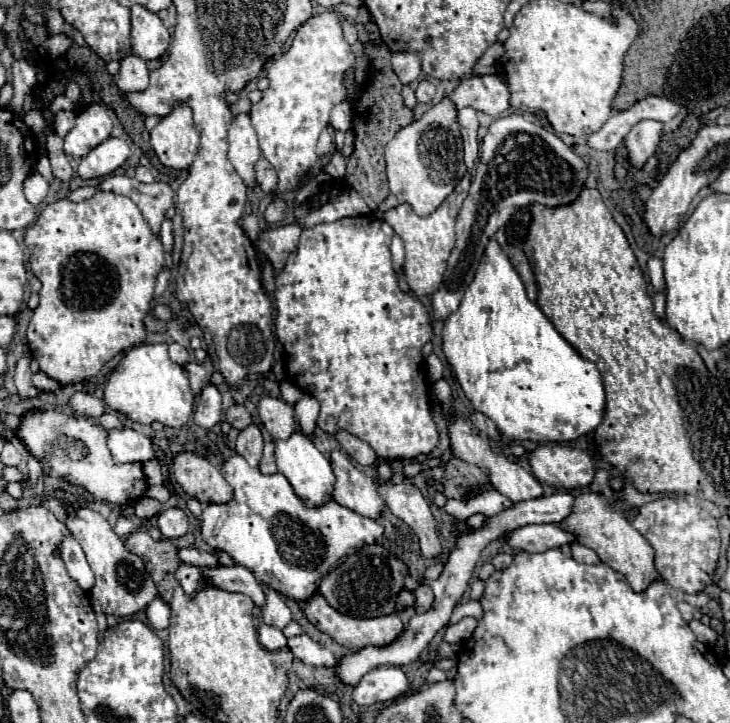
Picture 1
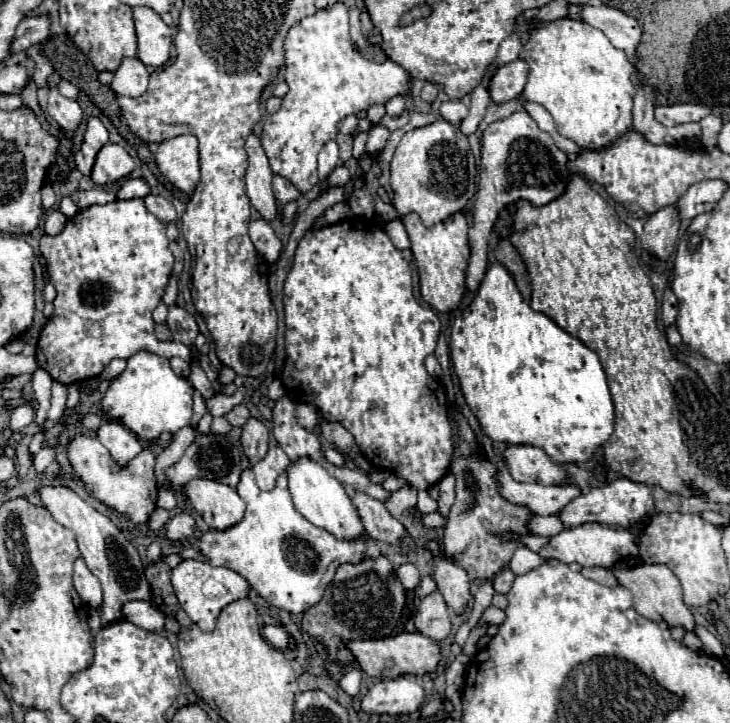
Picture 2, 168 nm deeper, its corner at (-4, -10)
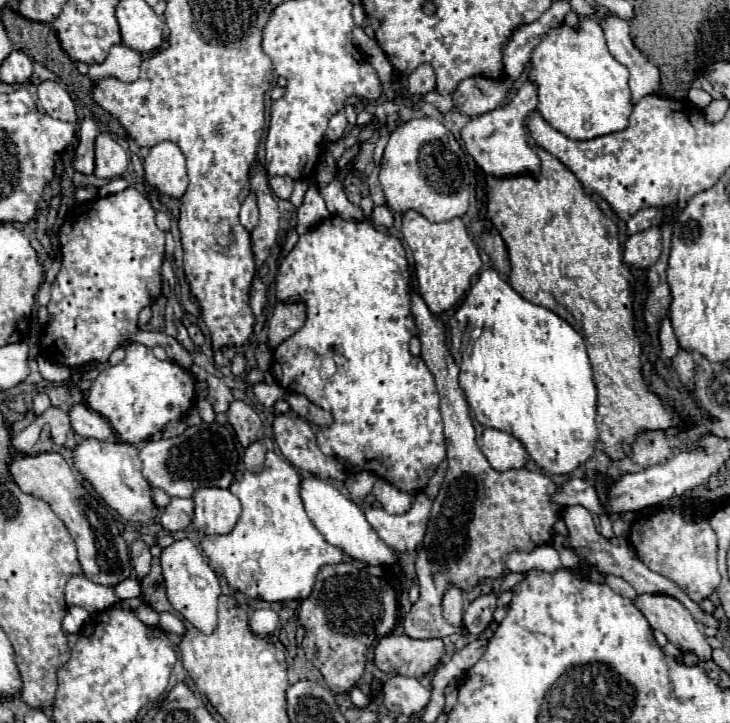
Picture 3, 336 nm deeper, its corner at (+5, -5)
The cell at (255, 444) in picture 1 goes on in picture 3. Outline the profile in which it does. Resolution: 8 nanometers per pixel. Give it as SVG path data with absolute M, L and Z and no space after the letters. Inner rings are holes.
M238 399L232 401L226 415L228 415L228 421L234 427L236 437L242 447L248 447L262 437L262 421L260 421L258 413L244 401L238 401Z

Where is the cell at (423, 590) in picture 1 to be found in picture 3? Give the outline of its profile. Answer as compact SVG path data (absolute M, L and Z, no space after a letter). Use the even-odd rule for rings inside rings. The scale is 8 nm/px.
M408 281L410 285L410 307L416 321L416 327L420 331L422 341L422 359L426 361L428 369L436 377L438 393L440 393L440 411L444 419L444 435L448 445L448 471L446 481L440 485L440 493L434 499L432 513L428 519L428 533L424 535L424 543L416 557L416 579L420 587L420 599L412 605L410 613L404 619L404 633L412 639L434 639L434 637L446 637L452 633L458 633L452 625L446 623L442 617L442 597L448 587L458 587L460 591L472 591L480 581L484 579L498 579L506 573L506 557L514 551L532 551L540 545L550 545L554 537L554 523L562 517L564 507L552 501L552 495L558 491L558 485L544 473L534 473L526 467L522 469L510 469L510 471L496 471L490 467L488 459L480 451L476 443L474 425L470 419L470 409L464 397L464 391L458 385L460 367L456 365L448 345L446 345L446 327L444 323L430 313L424 299L412 289L414 281Z

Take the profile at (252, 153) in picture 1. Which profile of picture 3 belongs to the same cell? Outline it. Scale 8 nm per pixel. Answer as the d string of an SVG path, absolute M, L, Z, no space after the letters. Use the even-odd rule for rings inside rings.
M256 165L252 173L254 175L252 175L250 183L252 183L252 189L258 197L258 207L260 207L260 219L258 219L256 229L252 231L252 251L256 257L256 265L262 267L270 255L272 245L278 239L280 213L278 213L278 205L270 193L270 189L268 189L268 181L262 175L264 169L260 165Z

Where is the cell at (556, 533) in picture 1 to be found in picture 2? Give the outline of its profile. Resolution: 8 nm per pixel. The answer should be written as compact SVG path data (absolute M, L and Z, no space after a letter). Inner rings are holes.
M583 524L571 530L563 530L555 536L551 536L551 540L539 550L541 558L557 558L565 564L577 562L581 566L603 566L603 568L611 568L613 564L617 564L619 560L625 560L629 556L639 558L639 548L637 548L637 538L625 530L625 528L609 528L603 524Z

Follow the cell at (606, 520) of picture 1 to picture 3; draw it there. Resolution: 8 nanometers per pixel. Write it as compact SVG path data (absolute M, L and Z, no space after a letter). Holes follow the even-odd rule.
M638 595L634 605L644 613L650 627L660 629L680 651L690 651L698 659L712 659L712 647L680 601L668 595Z

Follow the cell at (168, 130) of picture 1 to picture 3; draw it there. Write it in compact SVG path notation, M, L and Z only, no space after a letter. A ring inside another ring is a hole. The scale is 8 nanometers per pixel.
M164 141L150 149L144 159L146 183L168 197L180 199L188 187L186 159L178 145Z

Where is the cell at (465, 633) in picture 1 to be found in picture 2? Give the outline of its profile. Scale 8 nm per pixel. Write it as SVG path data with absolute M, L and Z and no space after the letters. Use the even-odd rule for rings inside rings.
M489 606L485 612L483 612L483 616L481 616L481 620L479 620L479 626L485 626L485 624L501 624L505 620L505 612L501 610L501 608L495 608L495 606Z

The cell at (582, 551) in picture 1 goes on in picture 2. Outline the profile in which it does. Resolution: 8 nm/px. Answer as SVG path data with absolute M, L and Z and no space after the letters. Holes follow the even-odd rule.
M593 566L593 568L583 568L581 574L583 574L585 578L589 578L589 580L595 580L595 582L599 582L599 584L605 584L605 586L615 586L615 584L617 584L613 572L607 570L607 568L597 568L597 566Z

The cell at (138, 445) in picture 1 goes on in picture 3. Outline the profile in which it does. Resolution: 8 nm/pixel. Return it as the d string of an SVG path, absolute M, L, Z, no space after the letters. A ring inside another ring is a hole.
M72 405L70 411L68 411L68 417L70 417L70 425L72 429L88 439L88 437L94 437L94 439L100 439L100 441L116 441L110 425L106 423L104 417L100 417L98 413L94 413L90 407L86 405Z

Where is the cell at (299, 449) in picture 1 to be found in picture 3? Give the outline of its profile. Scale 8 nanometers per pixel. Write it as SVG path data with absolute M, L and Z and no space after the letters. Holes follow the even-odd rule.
M306 477L302 481L302 501L306 507L308 517L314 521L316 529L324 535L324 539L342 549L346 555L350 555L352 559L364 561L368 565L380 565L380 567L394 567L398 563L398 557L394 553L392 547L388 547L378 533L374 531L374 527L366 521L364 511L350 499L346 499L336 487L320 481L318 477Z

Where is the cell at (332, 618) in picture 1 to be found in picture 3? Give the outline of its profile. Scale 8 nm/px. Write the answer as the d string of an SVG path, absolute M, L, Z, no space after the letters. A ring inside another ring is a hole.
M386 635L374 649L374 665L390 675L422 679L444 655L442 639L412 639L406 635Z

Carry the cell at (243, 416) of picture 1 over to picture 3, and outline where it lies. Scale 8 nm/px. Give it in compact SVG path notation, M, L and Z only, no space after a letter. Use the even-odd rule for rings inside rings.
M192 365L190 371L192 371L196 377L202 375L202 379L206 379L206 383L208 383L208 401L212 403L212 407L214 407L216 413L224 413L224 411L230 407L230 401L234 401L232 389L230 389L222 379L206 373L206 371L200 369L198 365Z

